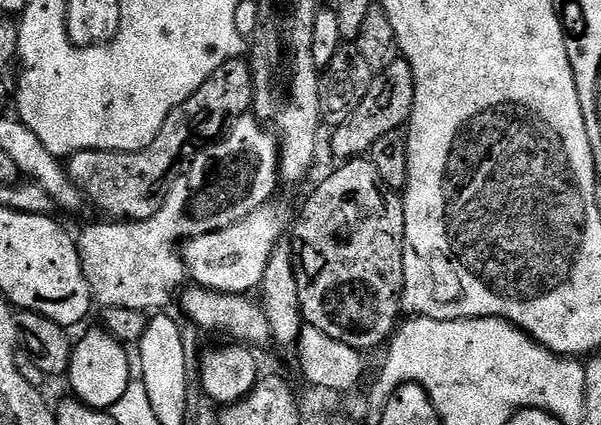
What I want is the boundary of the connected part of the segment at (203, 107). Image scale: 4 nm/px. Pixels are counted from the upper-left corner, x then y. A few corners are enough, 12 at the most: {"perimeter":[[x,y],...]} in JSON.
{"perimeter":[[227,61],[170,111],[150,147],[74,153],[91,204],[148,221],[197,152],[253,99],[251,64]]}

